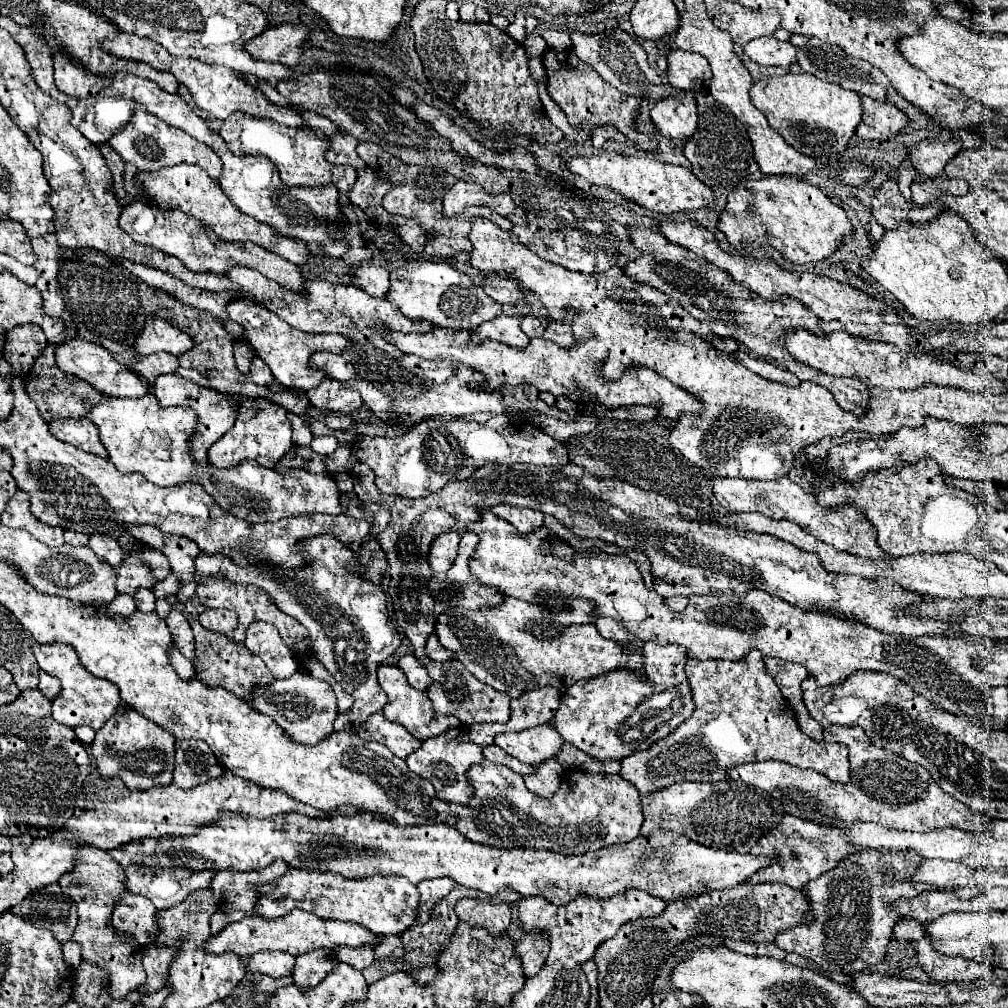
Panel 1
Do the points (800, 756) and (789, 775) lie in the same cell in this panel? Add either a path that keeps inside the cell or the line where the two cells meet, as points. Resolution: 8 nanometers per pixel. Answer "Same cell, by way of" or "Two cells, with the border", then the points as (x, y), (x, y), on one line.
Two cells, with the border (752, 763), (780, 760), (797, 768), (815, 770), (815, 772), (827, 776), (832, 781)

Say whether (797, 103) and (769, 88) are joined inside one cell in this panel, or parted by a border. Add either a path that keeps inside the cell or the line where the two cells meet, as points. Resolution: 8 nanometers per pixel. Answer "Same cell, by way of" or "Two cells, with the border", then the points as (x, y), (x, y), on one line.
Same cell, by way of (779, 90)

